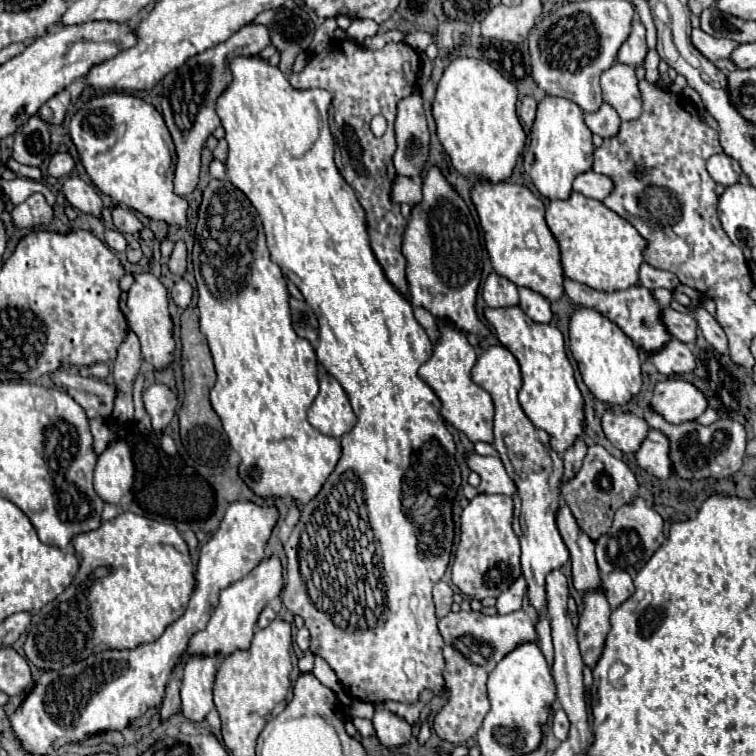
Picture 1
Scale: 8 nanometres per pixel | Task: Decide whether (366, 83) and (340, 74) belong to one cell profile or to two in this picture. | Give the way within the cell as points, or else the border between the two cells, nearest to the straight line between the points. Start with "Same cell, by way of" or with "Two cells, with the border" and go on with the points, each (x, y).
Same cell, by way of (353, 76)

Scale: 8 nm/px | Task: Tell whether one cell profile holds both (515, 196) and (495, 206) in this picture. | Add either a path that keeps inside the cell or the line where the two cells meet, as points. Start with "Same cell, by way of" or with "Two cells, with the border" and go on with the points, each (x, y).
Same cell, by way of (502, 214)

